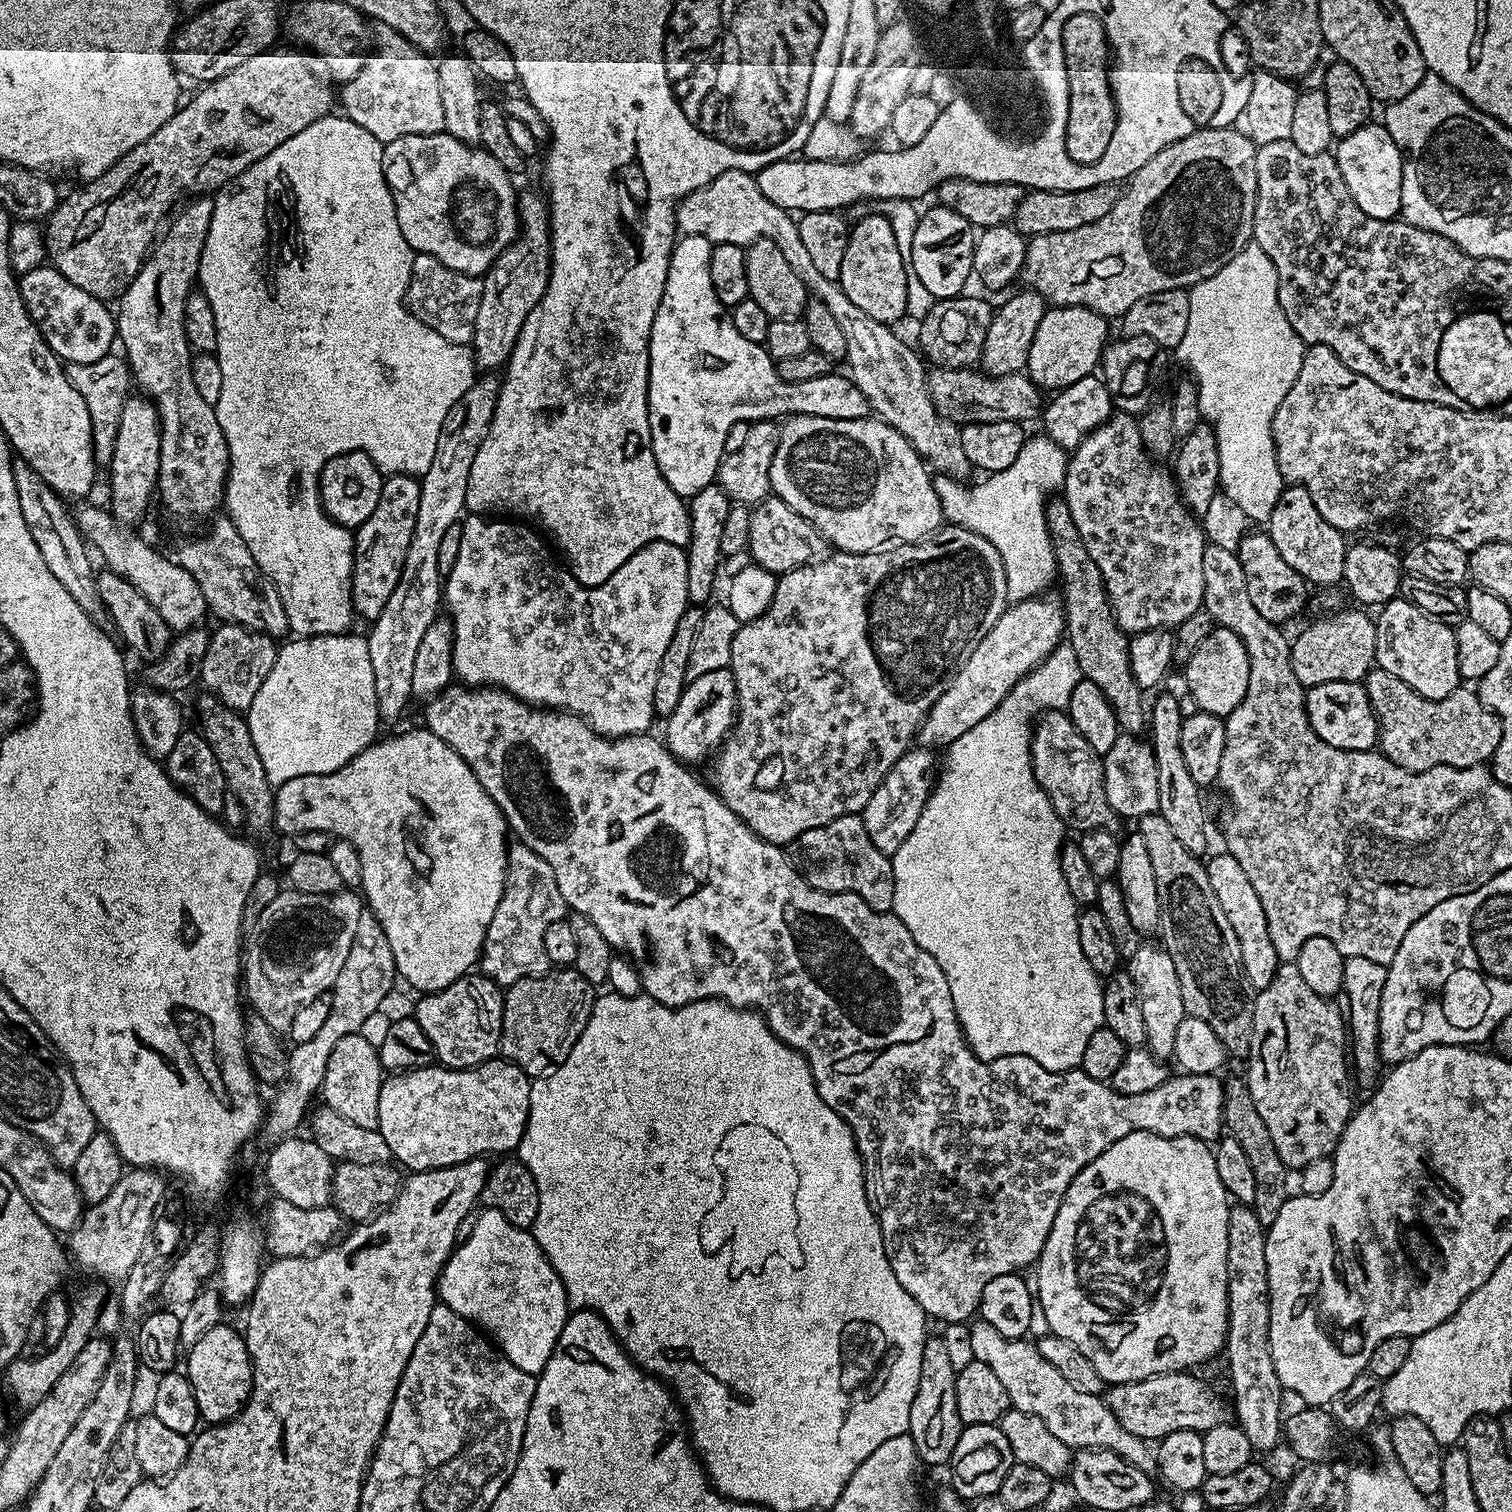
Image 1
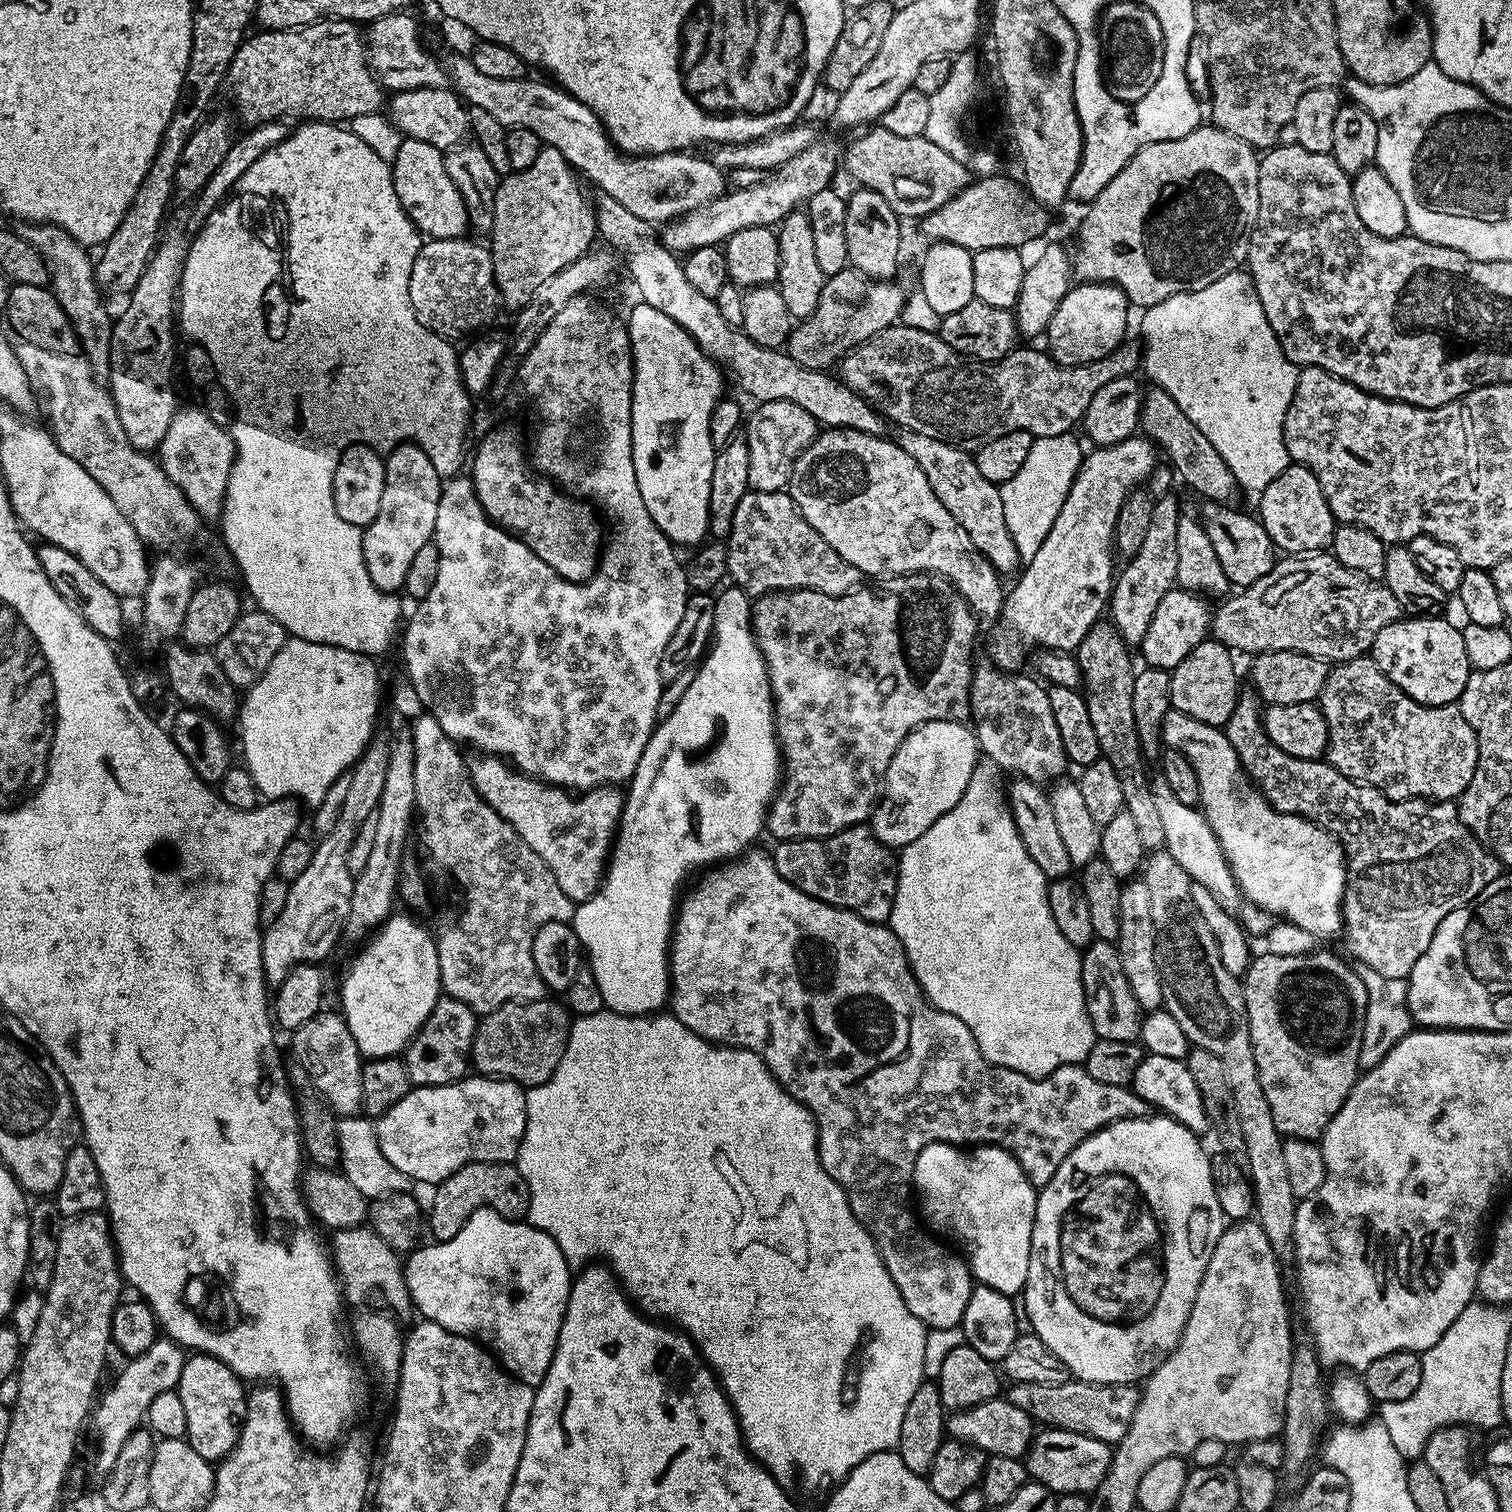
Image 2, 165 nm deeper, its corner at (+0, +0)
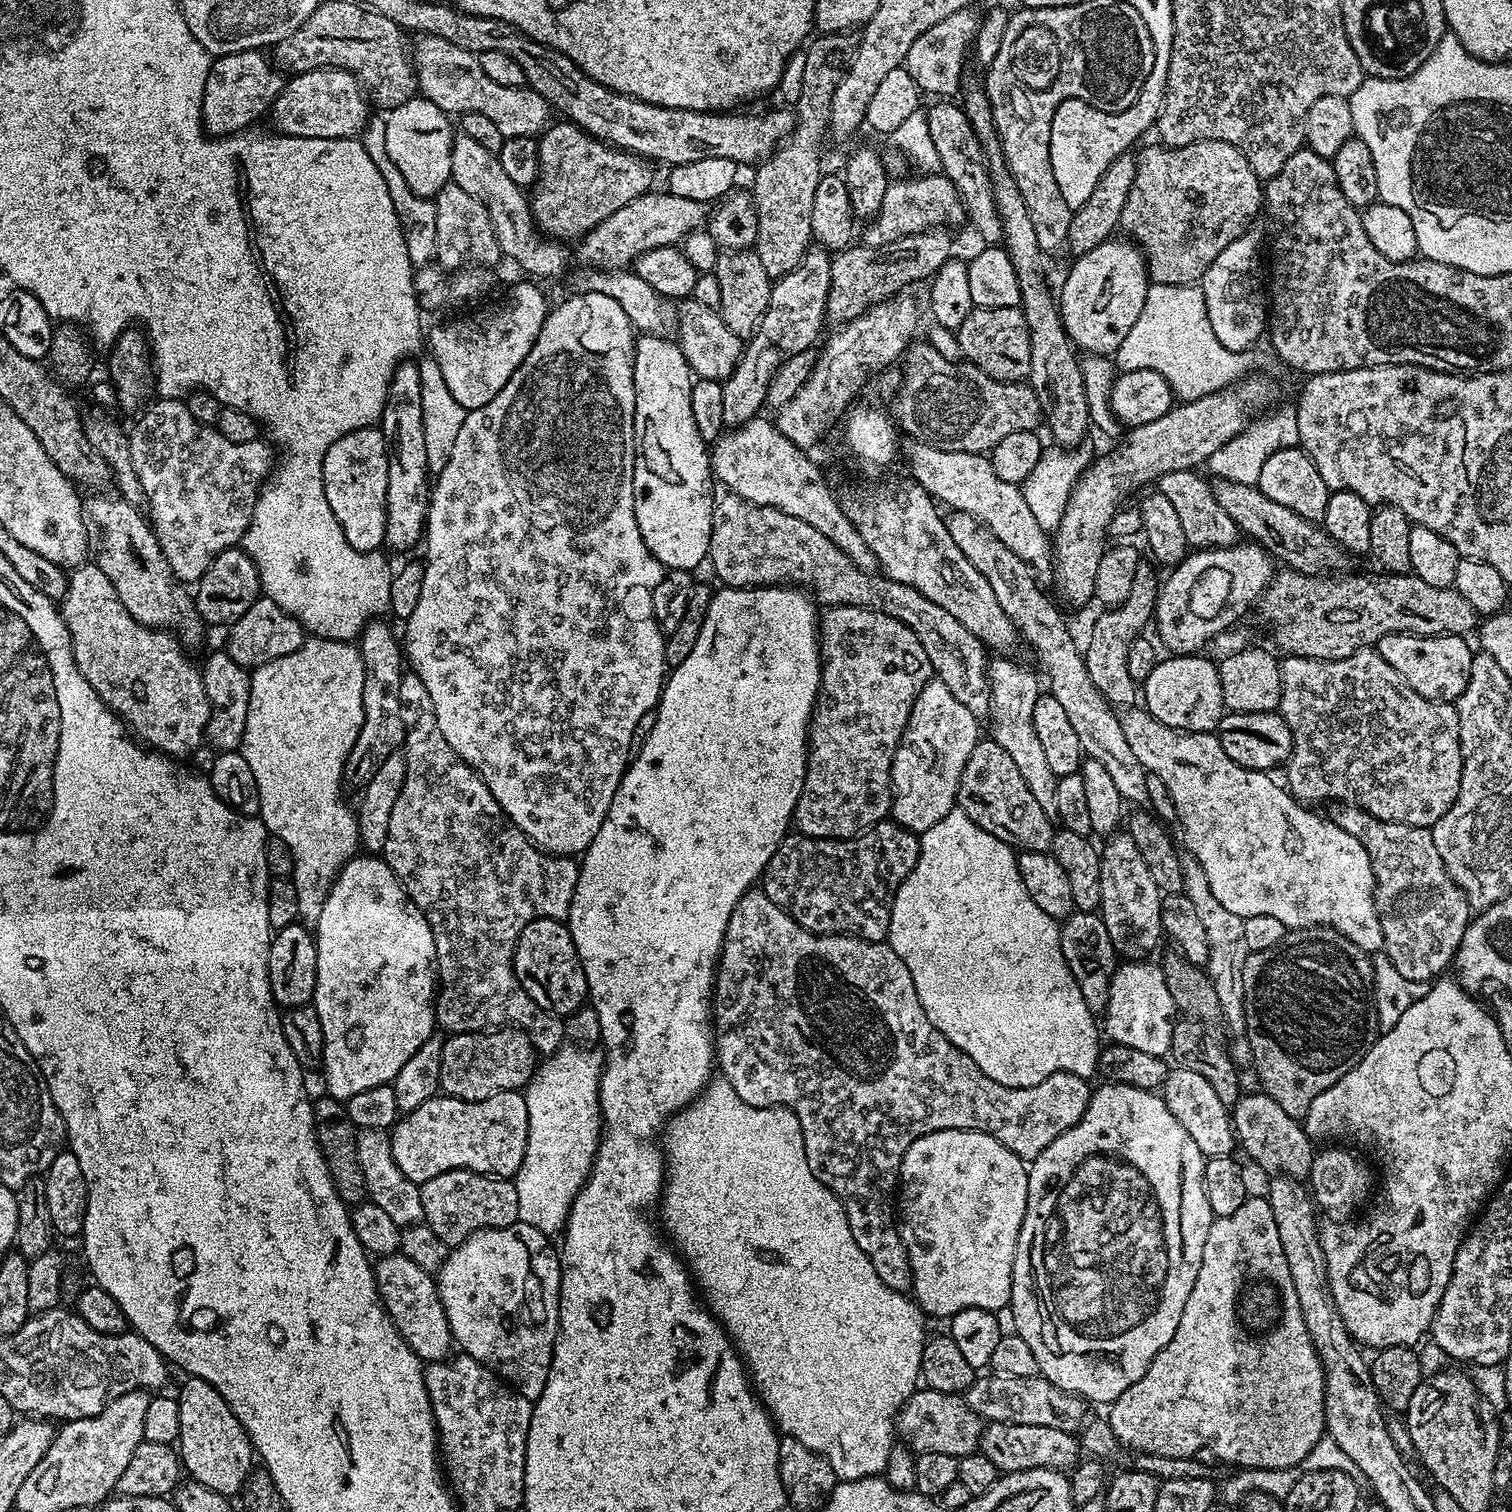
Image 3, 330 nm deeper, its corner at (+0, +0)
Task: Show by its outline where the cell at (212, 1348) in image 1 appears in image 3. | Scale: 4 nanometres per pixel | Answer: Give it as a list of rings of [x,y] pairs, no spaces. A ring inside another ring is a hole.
[[[188,1376],[185,1381],[178,1391],[178,1455],[183,1471],[210,1490],[229,1498],[235,1497],[235,1492],[249,1483],[253,1471],[252,1443],[238,1418],[234,1418],[230,1406],[226,1406],[226,1398],[222,1398],[210,1382],[197,1376]]]

